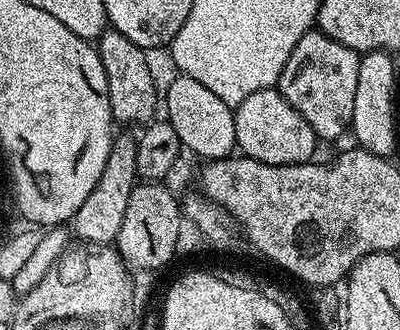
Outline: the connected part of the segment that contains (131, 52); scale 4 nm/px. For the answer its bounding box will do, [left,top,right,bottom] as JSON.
[95,27,159,127]

